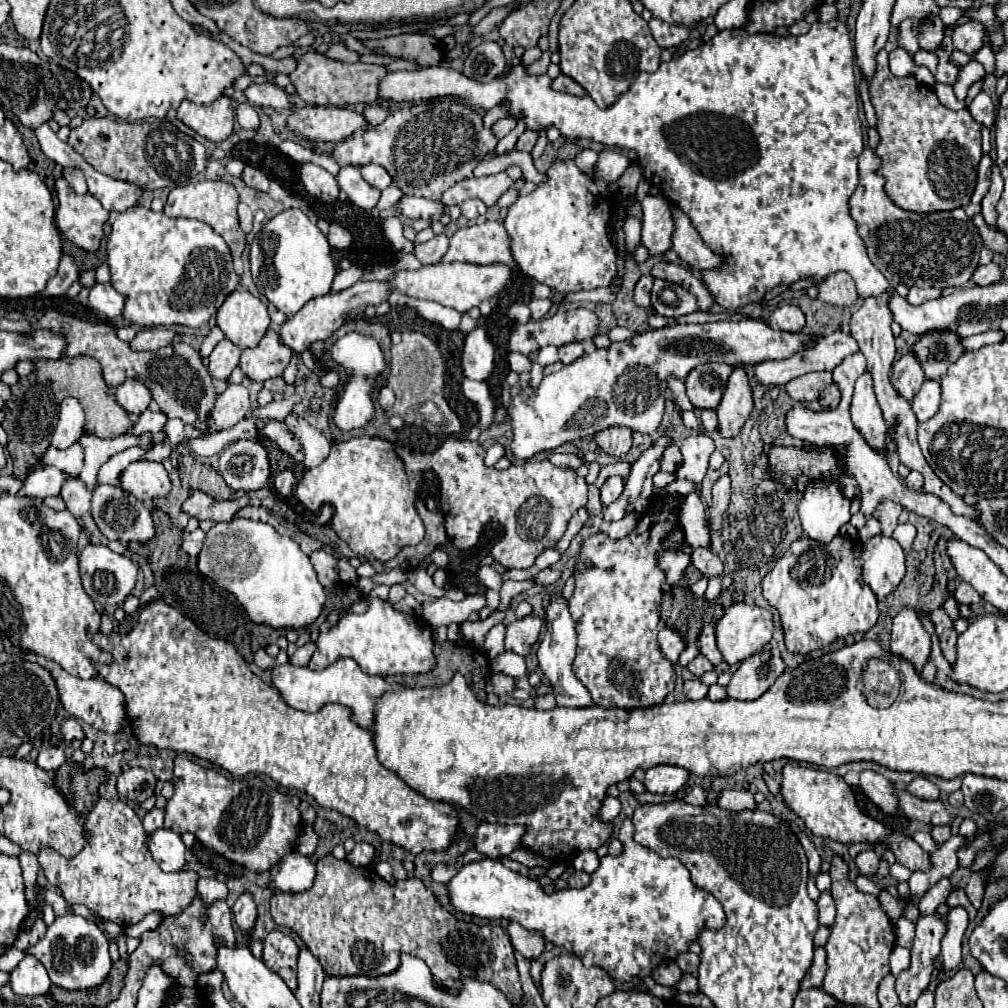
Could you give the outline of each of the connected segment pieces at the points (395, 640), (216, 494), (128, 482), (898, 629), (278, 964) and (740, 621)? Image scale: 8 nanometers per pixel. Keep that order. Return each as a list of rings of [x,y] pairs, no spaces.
[[[370,599],[364,613],[346,611],[334,627],[322,631],[316,639],[314,655],[308,663],[310,669],[324,669],[340,657],[352,657],[360,669],[368,675],[408,675],[408,673],[428,673],[436,667],[436,657],[432,653],[434,639],[432,627],[418,615],[398,613],[388,601]]]
[[[184,455],[178,461],[178,471],[180,471],[182,485],[188,489],[200,489],[210,497],[214,497],[216,501],[238,497],[238,491],[230,489],[218,471],[214,471],[210,465],[196,461],[192,455]]]
[[[136,461],[126,467],[118,477],[118,487],[126,493],[138,497],[140,501],[152,501],[154,497],[168,495],[170,479],[162,463],[154,461]]]
[[[904,607],[894,617],[890,649],[892,653],[908,659],[918,671],[922,671],[926,665],[930,655],[930,635],[922,625],[920,615],[912,607]]]
[[[270,931],[264,939],[264,957],[262,961],[270,971],[282,977],[282,981],[296,991],[296,943],[290,935],[282,931]]]
[[[734,603],[730,605],[722,619],[716,623],[716,637],[718,637],[718,649],[724,655],[724,661],[730,665],[736,665],[744,659],[748,659],[750,655],[762,651],[762,647],[772,639],[772,613],[768,609],[762,609],[758,605],[752,603]]]

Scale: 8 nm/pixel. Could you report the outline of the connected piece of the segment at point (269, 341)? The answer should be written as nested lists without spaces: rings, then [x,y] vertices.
[[[268,329],[256,347],[242,351],[240,369],[250,381],[268,381],[282,375],[290,355],[292,351],[280,343],[278,333]]]

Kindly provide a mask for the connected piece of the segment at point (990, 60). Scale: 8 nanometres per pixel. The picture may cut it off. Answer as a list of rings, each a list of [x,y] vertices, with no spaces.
[[[986,31],[986,43],[970,59],[976,59],[980,65],[984,65],[986,73],[992,75],[992,71],[994,71],[994,49],[992,49],[992,41],[990,41],[990,31]]]

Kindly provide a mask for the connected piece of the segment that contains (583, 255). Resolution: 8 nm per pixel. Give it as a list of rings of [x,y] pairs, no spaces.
[[[612,149],[600,151],[598,161],[590,173],[578,169],[572,159],[556,159],[546,171],[548,179],[544,183],[538,183],[530,195],[518,197],[518,201],[510,205],[508,215],[504,219],[504,227],[512,239],[514,261],[524,271],[524,275],[528,275],[536,283],[548,285],[552,291],[562,295],[614,285],[614,279],[618,275],[618,267],[616,267],[618,253],[608,229],[610,229],[610,219],[614,215],[616,197],[610,185],[624,175],[628,165],[630,165],[628,157]]]

